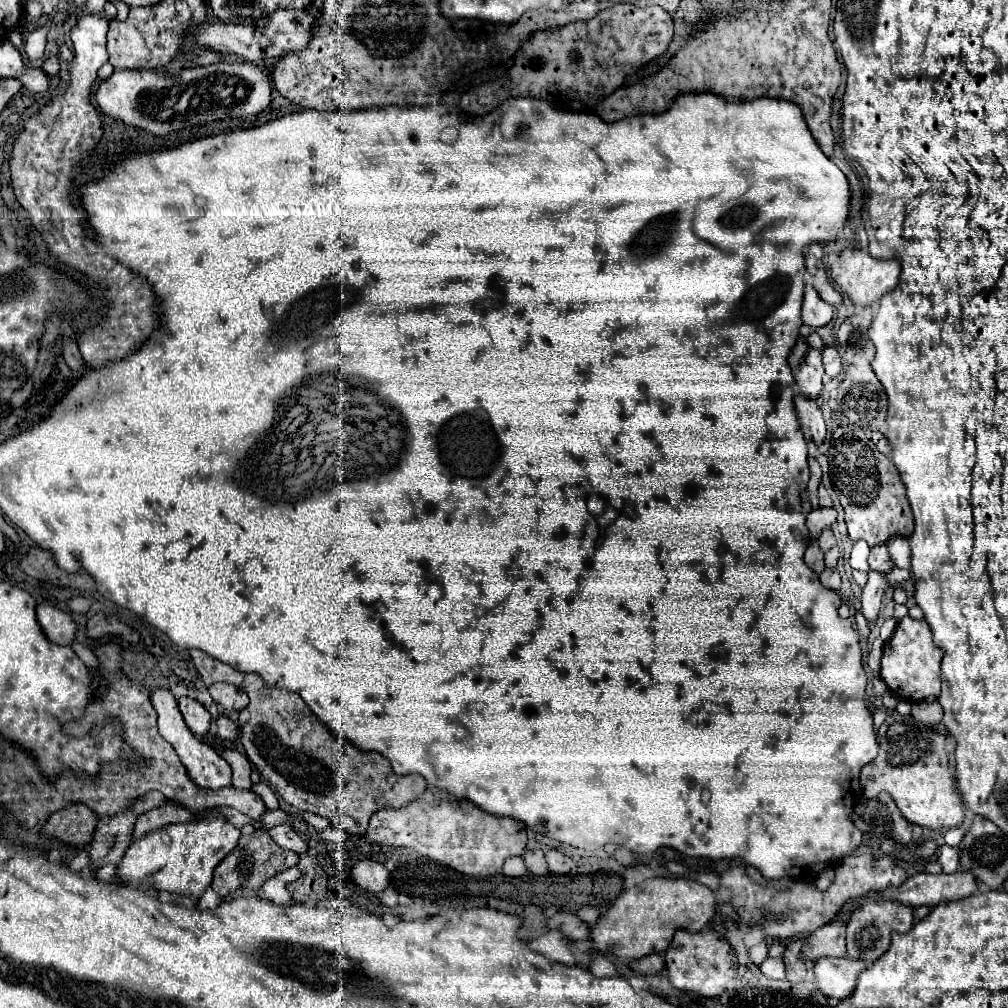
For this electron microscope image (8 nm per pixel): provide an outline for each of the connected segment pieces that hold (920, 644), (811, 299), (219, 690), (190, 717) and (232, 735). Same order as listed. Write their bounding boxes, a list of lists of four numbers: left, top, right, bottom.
[[880,617,942,701],[802,283,834,329],[210,683,248,713],[178,697,212,737],[216,715,238,741]]

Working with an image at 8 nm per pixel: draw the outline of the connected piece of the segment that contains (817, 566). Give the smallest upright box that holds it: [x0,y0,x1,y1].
[804,541,824,573]

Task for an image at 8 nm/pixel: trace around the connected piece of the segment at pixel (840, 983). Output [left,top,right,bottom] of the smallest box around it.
[814,957,866,999]

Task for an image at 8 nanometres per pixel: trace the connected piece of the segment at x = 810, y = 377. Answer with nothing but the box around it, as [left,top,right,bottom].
[796,349,824,399]

